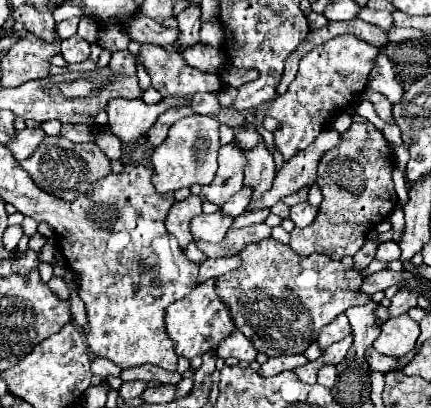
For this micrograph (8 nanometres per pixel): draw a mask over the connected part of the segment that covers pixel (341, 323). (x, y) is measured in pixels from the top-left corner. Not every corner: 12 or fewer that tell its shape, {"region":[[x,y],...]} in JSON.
{"region":[[346,314],[320,330],[318,344],[328,348],[352,334]]}

